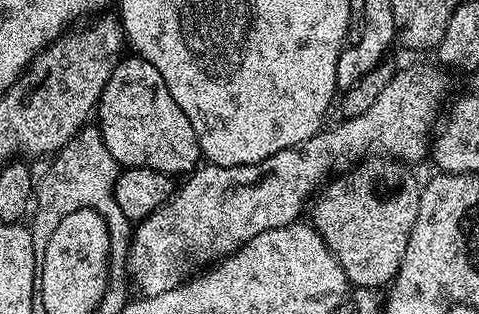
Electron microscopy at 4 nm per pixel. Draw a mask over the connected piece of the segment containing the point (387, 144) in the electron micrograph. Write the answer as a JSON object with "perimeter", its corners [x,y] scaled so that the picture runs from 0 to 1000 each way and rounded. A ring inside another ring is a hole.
{"perimeter":[[[837,213],[820,242],[818,258],[806,271],[806,287],[797,287],[793,309],[775,331],[772,350],[764,350],[764,363],[712,379],[708,385],[712,395],[704,408],[689,411],[691,404],[687,404],[683,414],[670,414],[624,471],[589,478],[580,490],[555,503],[545,522],[507,522],[474,535],[428,519],[424,529],[411,532],[409,545],[382,576],[386,586],[378,599],[374,589],[365,602],[357,637],[349,637],[330,669],[322,669],[305,697],[282,717],[263,806],[263,825],[267,825],[263,866],[273,901],[278,908],[284,901],[301,943],[338,936],[347,924],[370,917],[376,904],[386,901],[384,854],[397,850],[399,841],[434,847],[445,834],[457,834],[470,815],[495,803],[514,771],[522,771],[522,758],[530,758],[555,732],[620,710],[628,697],[626,672],[633,662],[637,672],[639,653],[653,634],[662,602],[704,545],[699,535],[708,522],[718,522],[724,510],[749,516],[779,490],[837,516],[877,510],[883,497],[887,506],[898,484],[898,436],[904,430],[906,411],[921,379],[923,347],[937,315],[937,232],[925,213],[908,213]]]}

